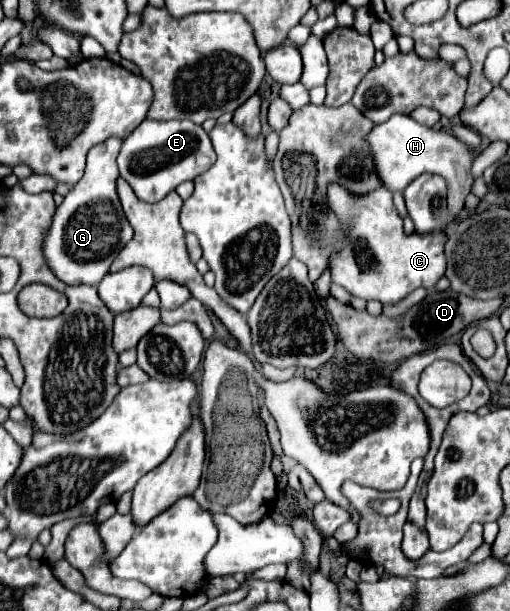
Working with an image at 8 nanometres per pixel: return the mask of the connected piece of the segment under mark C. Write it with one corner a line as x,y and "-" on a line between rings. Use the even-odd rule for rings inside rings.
330,185
328,205
348,229
342,253
330,259
332,281
346,287
354,297
394,305
418,287
434,289
438,279
444,277
444,245
448,237
444,233
406,235
402,229
402,217
398,215
388,189
356,197
340,185

